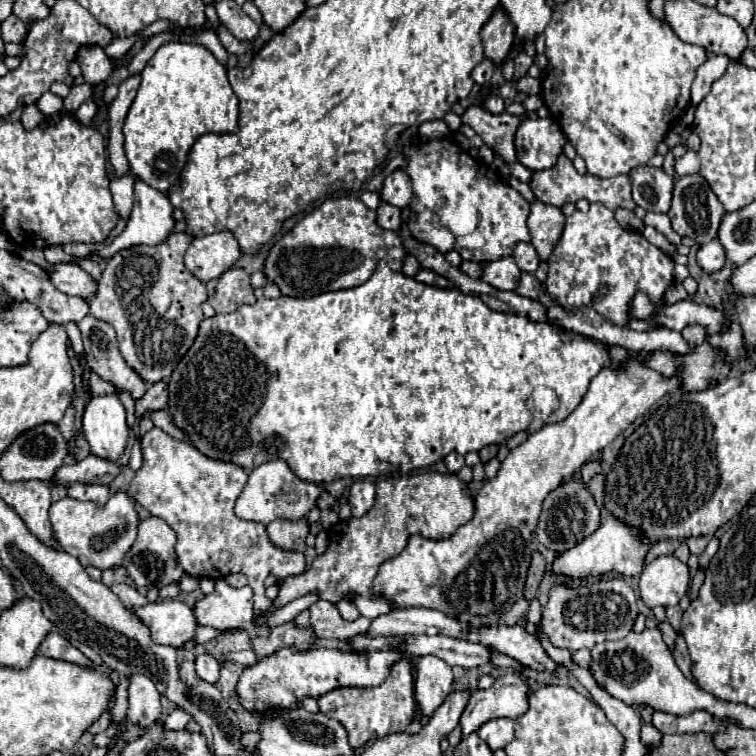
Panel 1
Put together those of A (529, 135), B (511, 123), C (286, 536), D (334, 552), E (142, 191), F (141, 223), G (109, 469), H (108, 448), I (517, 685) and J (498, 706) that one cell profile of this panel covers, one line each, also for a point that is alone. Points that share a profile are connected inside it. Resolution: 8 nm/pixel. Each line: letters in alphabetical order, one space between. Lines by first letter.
A
B
C
D
E F
G
H
I J

